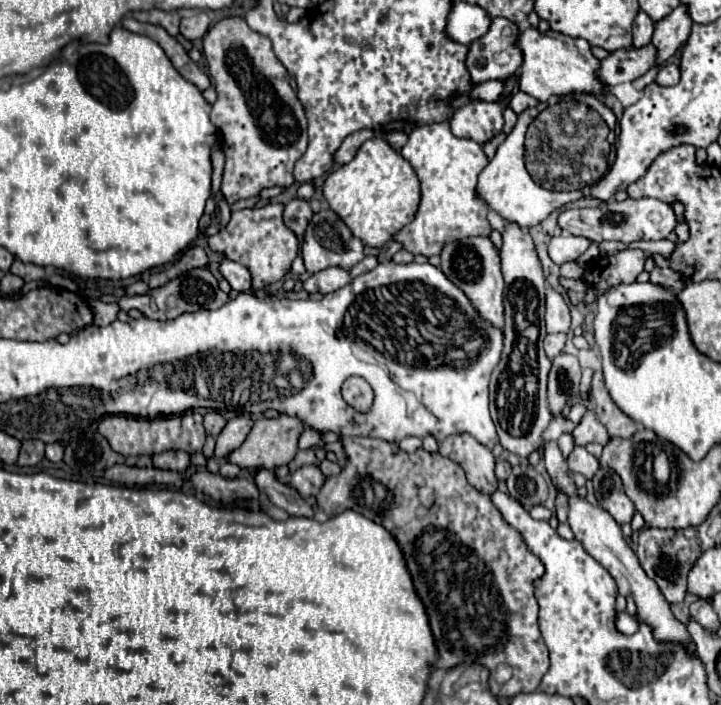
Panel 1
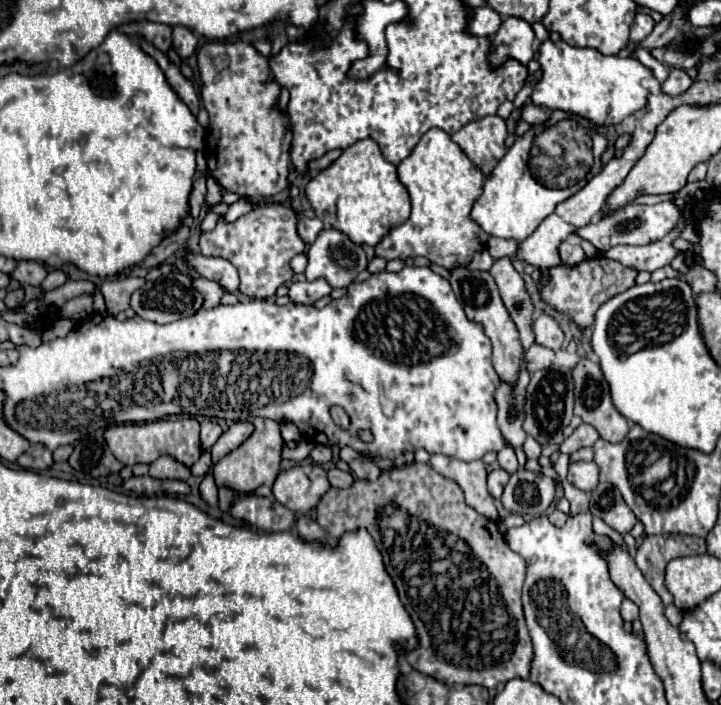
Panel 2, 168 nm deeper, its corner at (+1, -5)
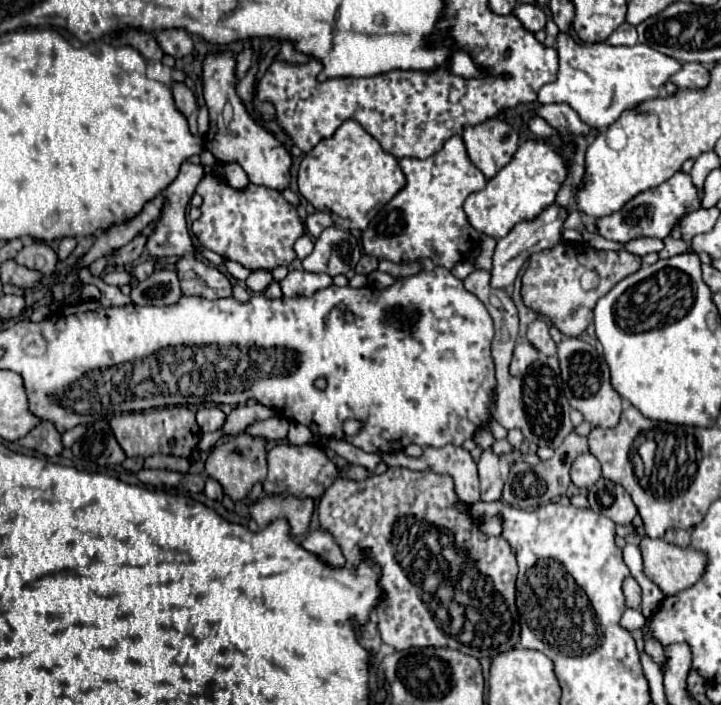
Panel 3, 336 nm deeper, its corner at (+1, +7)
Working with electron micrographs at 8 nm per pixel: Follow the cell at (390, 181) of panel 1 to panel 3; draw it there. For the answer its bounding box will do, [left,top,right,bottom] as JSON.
[297,120,405,230]

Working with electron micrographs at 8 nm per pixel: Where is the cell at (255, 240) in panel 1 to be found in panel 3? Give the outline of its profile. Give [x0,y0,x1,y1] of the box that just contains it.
[191,174,305,270]

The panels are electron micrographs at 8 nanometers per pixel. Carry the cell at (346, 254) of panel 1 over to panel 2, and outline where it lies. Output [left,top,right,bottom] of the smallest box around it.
[305,228,367,288]

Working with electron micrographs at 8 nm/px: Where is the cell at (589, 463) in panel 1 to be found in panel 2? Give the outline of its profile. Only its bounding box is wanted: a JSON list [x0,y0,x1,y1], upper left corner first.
[567,462,599,492]

